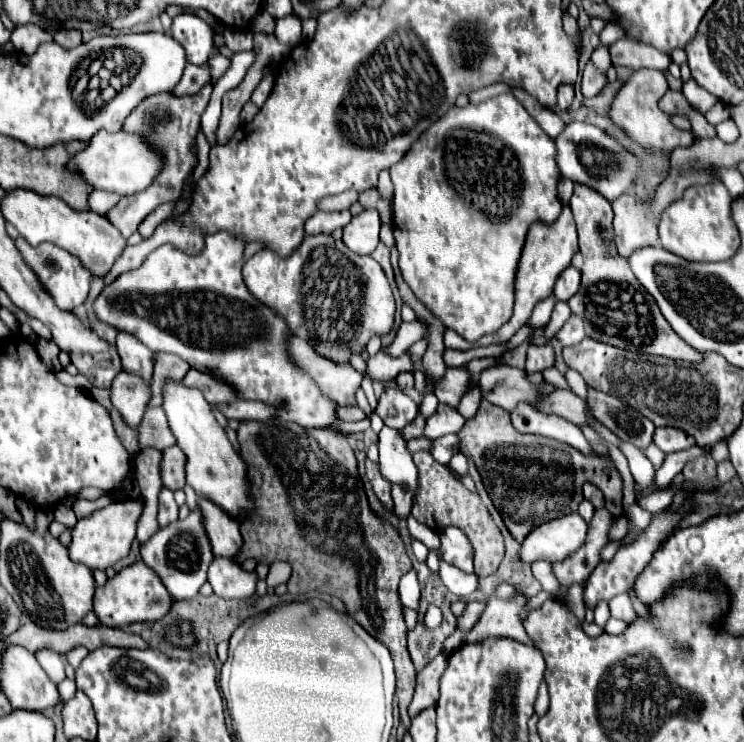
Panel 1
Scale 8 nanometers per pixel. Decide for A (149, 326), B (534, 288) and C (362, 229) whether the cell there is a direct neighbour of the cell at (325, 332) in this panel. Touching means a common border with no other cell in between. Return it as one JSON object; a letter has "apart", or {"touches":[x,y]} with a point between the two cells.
{"A":{"touches":[261,301]},"B":"apart","C":{"touches":[352,250]}}

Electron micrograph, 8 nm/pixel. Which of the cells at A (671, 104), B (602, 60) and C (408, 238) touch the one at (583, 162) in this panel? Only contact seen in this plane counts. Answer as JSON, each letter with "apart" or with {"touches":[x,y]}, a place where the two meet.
{"A":"apart","B":"apart","C":{"touches":[556,157]}}

